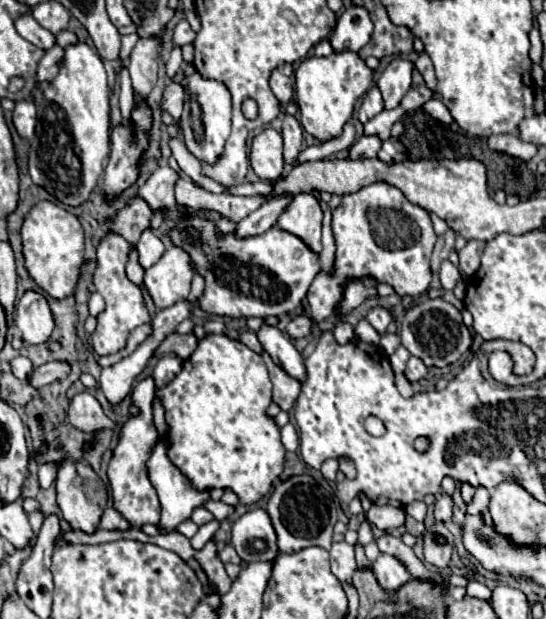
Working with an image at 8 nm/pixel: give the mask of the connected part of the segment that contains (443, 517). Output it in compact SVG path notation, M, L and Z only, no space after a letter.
M441 492L441 498L435 502L435 520L447 522L453 518L453 498L445 492Z

